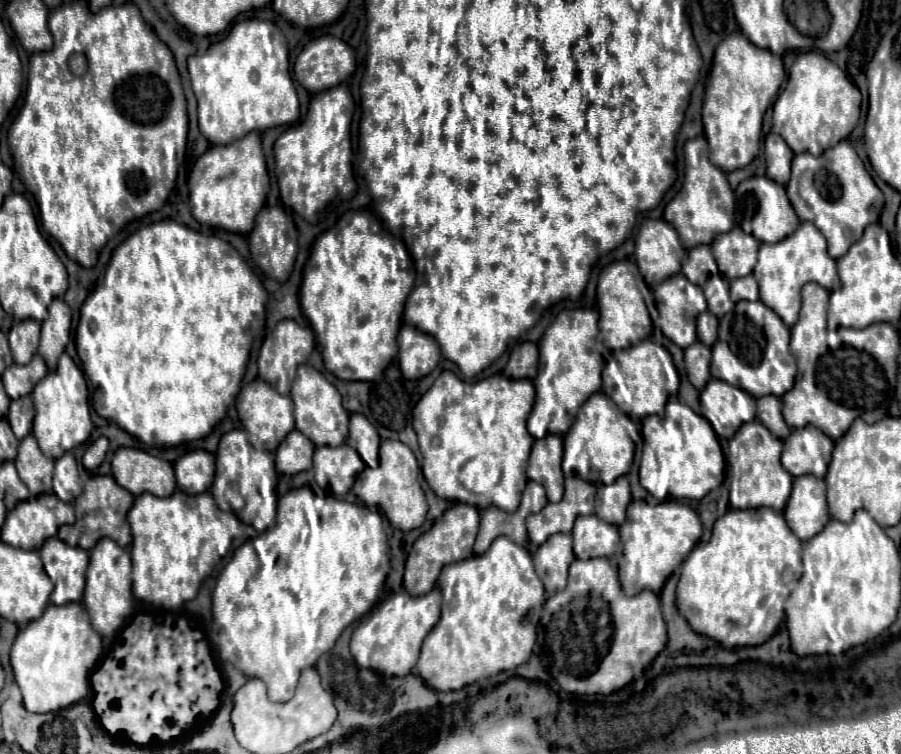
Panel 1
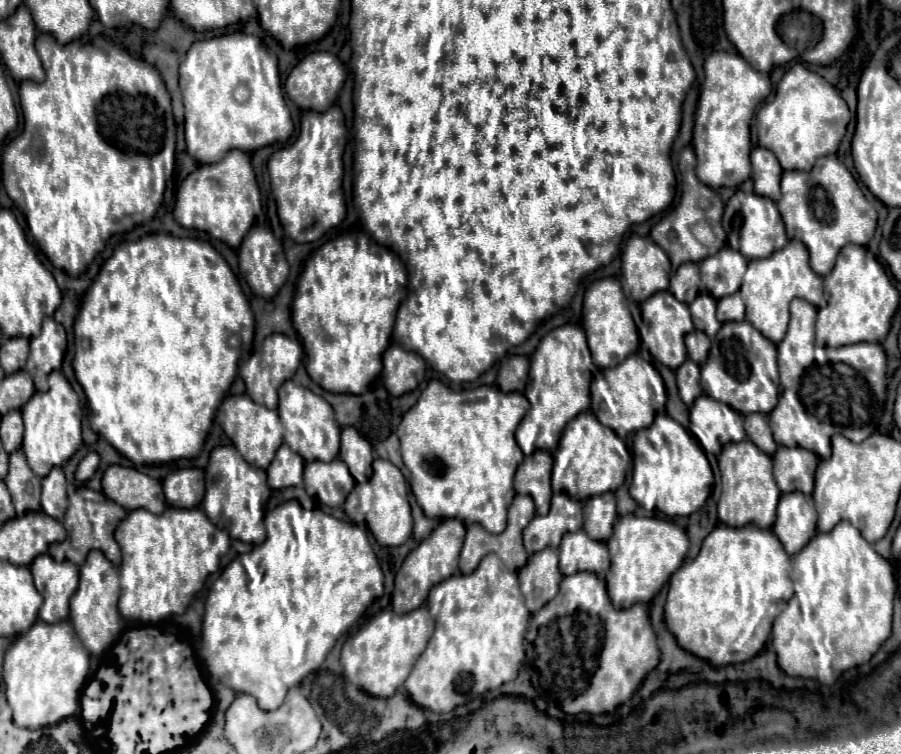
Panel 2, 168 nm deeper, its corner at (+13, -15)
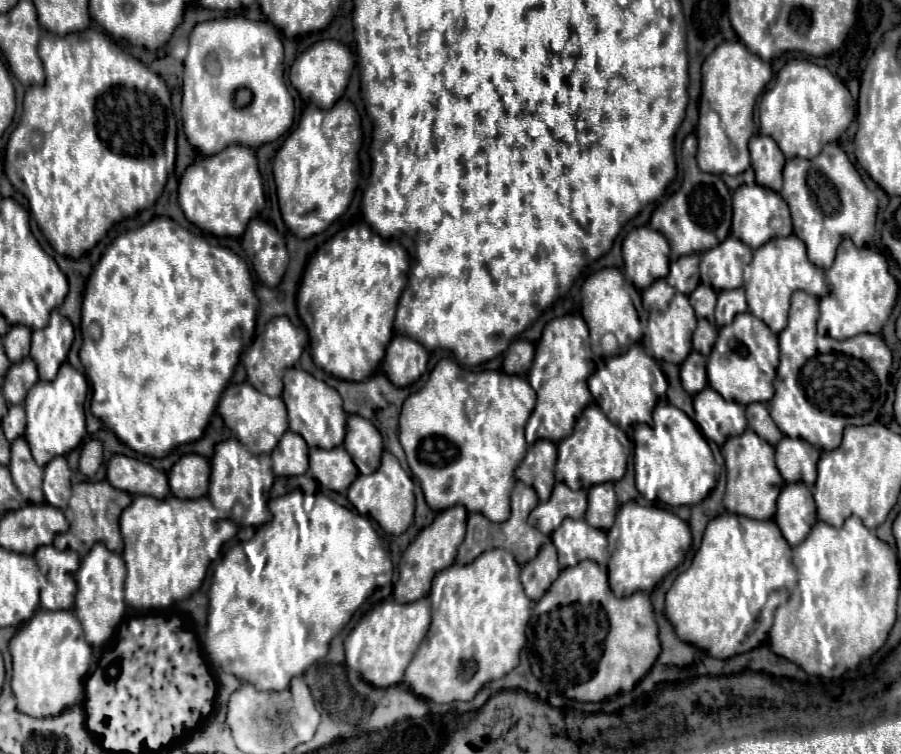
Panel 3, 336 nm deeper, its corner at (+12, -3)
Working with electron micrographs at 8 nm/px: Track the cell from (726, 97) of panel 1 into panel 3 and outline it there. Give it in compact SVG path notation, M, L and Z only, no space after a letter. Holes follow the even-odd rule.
M743 42L719 44L703 64L703 90L697 124L697 164L709 174L741 174L749 168L747 142L753 134L753 106L773 76L771 64L751 54Z

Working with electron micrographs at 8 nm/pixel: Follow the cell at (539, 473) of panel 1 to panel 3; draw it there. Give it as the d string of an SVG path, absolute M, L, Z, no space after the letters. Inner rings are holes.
M537 440L537 444L533 444L527 450L525 460L519 464L515 472L517 480L535 488L539 502L545 502L551 496L555 484L553 478L555 460L557 460L557 446L551 440Z

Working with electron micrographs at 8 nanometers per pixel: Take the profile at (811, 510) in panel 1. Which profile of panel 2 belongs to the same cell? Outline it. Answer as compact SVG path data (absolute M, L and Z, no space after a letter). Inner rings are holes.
M802 492L782 494L772 530L790 556L800 552L816 534L816 508L812 496Z

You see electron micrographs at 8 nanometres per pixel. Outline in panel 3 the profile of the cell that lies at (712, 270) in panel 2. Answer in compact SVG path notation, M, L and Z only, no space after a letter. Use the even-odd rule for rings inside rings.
M727 236L717 248L701 254L701 282L715 290L731 290L743 284L743 268L751 262L753 250L741 240Z

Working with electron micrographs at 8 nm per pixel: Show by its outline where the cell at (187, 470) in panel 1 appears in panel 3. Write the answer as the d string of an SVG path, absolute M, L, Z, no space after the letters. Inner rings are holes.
M199 454L181 456L169 470L171 494L177 498L203 498L209 488L209 460Z

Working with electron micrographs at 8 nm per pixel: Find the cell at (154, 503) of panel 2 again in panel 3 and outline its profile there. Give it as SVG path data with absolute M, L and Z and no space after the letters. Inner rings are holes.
M115 454L107 462L107 482L129 494L147 494L153 498L165 498L169 494L165 472L123 454Z

